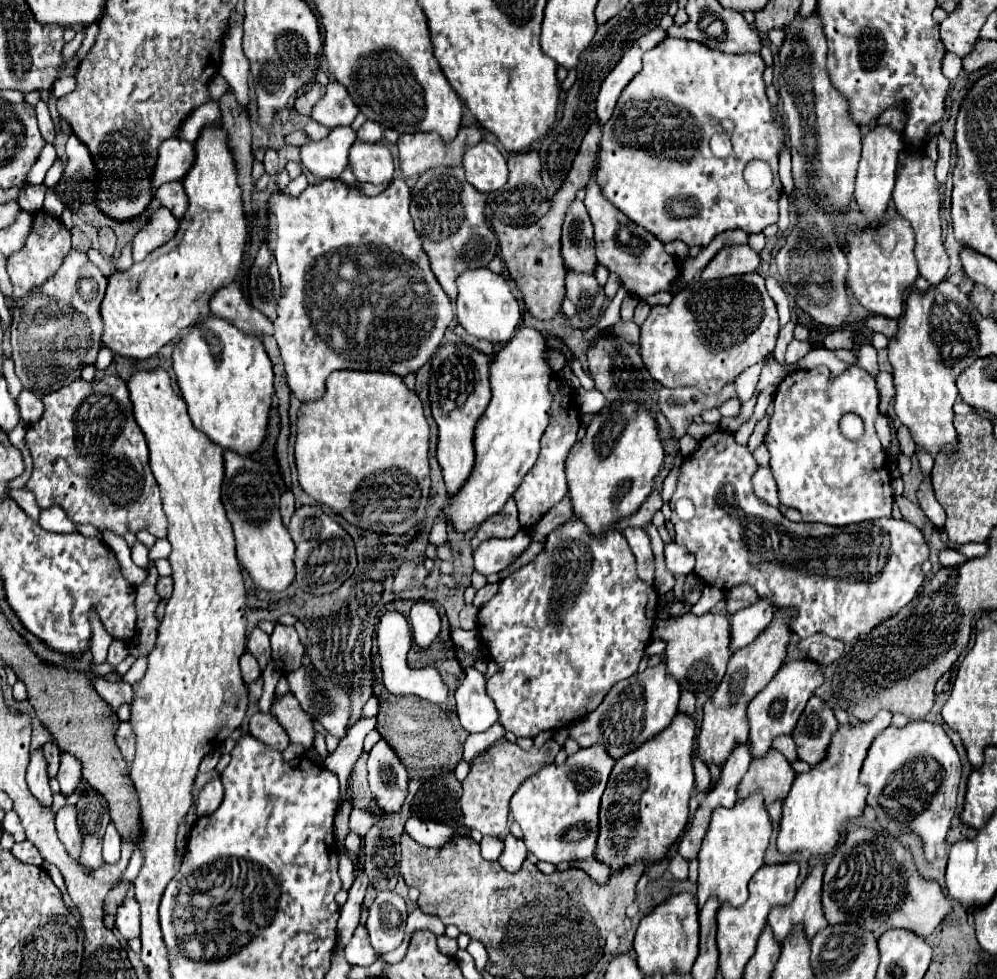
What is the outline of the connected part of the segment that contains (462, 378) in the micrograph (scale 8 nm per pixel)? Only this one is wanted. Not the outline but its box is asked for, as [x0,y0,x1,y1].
[430,345,490,495]

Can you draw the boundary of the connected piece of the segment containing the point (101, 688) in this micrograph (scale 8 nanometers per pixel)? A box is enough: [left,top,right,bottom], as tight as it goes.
[86,671,134,711]

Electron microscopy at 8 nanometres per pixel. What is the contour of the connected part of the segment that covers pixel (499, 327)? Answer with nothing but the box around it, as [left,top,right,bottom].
[456,267,522,343]

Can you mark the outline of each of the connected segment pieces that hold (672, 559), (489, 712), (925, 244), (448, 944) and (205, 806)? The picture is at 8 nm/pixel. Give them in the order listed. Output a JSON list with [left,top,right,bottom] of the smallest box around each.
[[664,543,694,575],[456,667,498,733],[894,153,950,285],[438,935,458,957],[196,779,224,817]]

